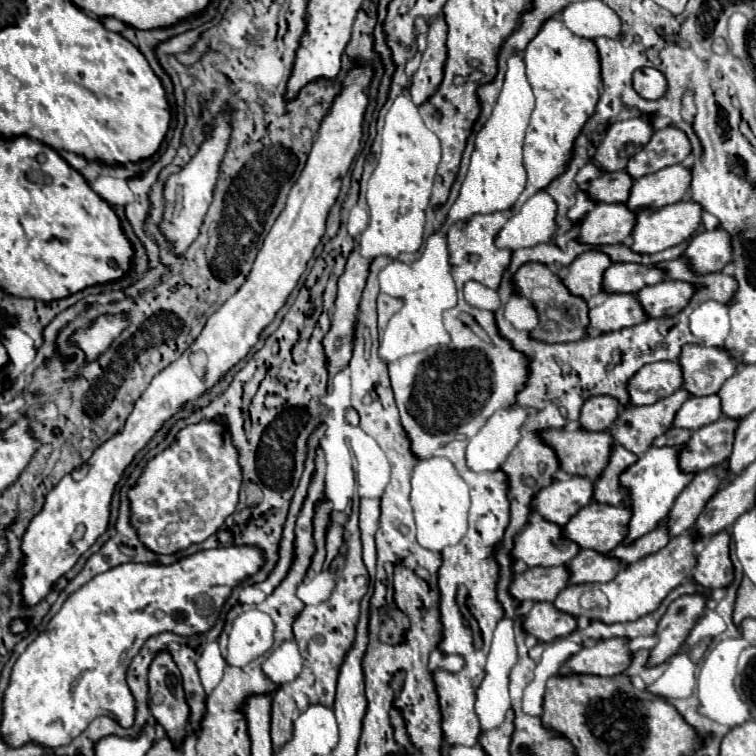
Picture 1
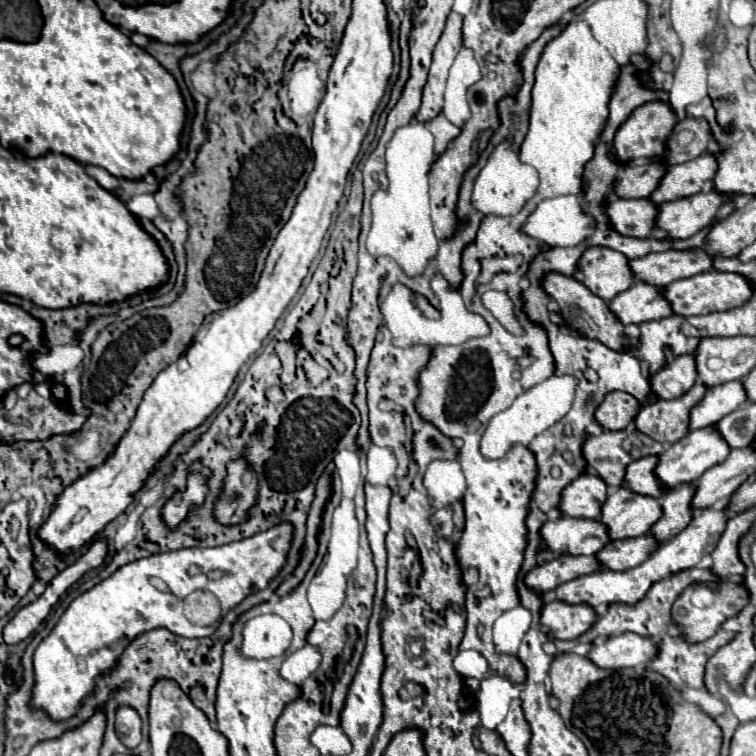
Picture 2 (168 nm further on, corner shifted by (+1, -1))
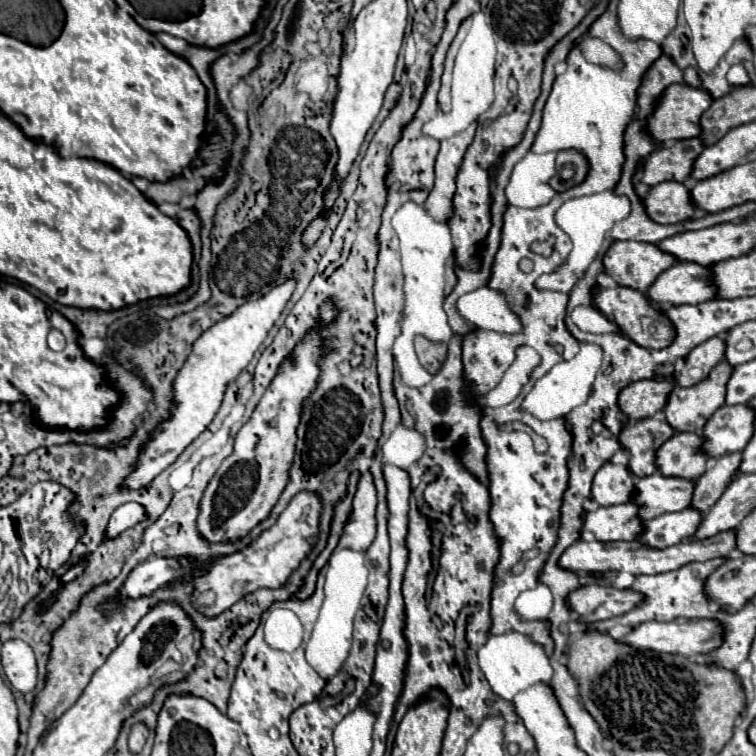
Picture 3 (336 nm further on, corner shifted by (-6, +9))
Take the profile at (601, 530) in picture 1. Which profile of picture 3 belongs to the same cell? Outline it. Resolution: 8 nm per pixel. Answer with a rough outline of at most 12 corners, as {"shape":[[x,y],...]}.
{"shape":[[639,478],[633,502],[643,520],[689,508],[693,480]]}

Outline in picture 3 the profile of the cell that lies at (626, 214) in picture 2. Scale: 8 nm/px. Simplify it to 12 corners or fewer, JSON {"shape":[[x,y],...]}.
{"shape":[[681,182],[653,186],[643,202],[659,224],[685,222],[695,214]]}

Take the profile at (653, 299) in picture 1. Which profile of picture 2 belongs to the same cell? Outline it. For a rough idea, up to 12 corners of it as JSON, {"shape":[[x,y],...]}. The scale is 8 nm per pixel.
{"shape":[[716,270],[672,282],[672,314],[694,316],[742,306],[752,288]]}

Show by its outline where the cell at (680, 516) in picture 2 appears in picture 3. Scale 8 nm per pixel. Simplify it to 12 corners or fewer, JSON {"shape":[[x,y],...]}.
{"shape":[[741,452],[721,456],[695,482],[691,508],[707,512],[733,480]]}

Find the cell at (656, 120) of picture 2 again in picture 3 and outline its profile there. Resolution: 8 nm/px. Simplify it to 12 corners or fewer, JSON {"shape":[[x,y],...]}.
{"shape":[[671,84],[647,130],[657,142],[701,134],[711,94]]}

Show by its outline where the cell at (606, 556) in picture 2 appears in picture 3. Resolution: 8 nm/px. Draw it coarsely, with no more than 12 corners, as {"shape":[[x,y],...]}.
{"shape":[[693,508],[645,522],[639,538],[667,548],[693,536],[701,512]]}

